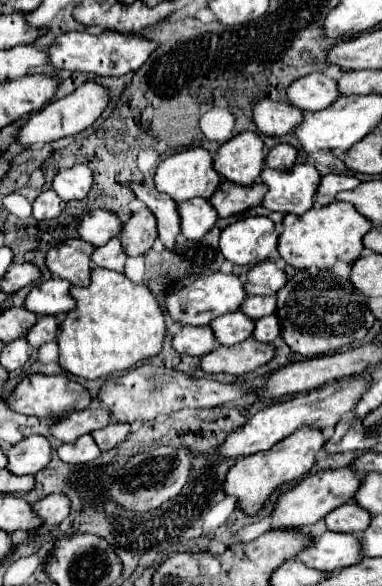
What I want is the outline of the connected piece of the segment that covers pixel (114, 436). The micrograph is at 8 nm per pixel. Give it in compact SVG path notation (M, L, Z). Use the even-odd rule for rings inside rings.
M111 423L105 429L97 429L93 431L93 439L99 445L101 451L109 451L113 447L117 447L121 441L125 441L125 437L129 435L131 425L129 423Z

